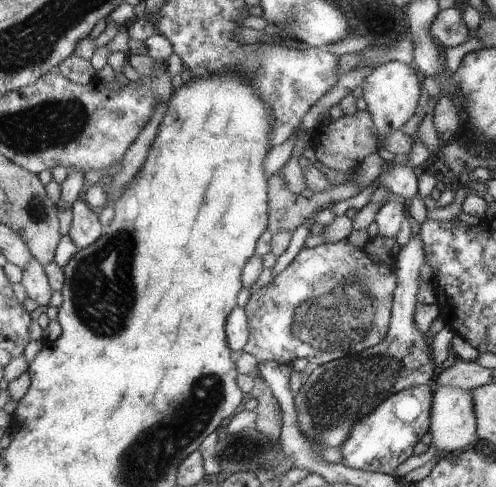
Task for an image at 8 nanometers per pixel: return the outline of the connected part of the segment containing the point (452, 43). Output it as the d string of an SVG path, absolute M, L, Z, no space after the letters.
M455 7L438 12L433 19L430 33L442 49L459 46L471 36L464 23L463 14Z

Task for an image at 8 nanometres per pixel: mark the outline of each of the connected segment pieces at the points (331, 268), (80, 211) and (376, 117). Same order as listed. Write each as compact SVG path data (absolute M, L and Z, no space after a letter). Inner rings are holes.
M347 239L323 243L318 247L304 247L276 278L250 296L244 308L249 340L242 352L254 356L258 363L275 361L288 365L298 358L306 358L318 367L380 345L390 331L397 287L398 269L395 264L376 262L368 252L353 246Z
M79 199L71 208L73 218L68 236L78 249L90 247L103 236L106 227L100 224L99 216L84 201Z
M393 61L378 65L377 68L364 80L364 100L366 110L371 113L375 128L379 129L382 137L389 136L396 130L401 130L402 126L410 120L410 116L418 108L418 98L420 98L420 80L416 76L418 72L402 62Z

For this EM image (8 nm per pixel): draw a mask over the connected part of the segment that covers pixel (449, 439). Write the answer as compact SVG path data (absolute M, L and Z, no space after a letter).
M440 385L433 392L433 406L429 432L432 434L432 445L438 452L447 452L448 456L474 446L478 440L477 419L474 411L474 400L470 390L451 385Z

